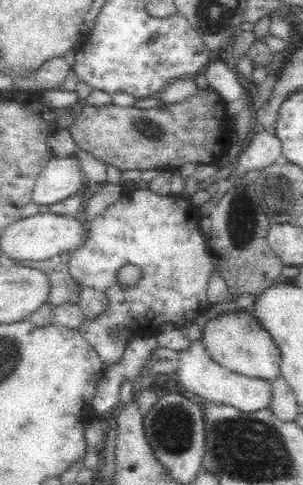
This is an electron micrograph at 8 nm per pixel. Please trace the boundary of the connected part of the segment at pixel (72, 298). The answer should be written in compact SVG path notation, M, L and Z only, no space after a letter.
M64 252L42 261L18 260L17 264L42 270L46 274L48 282L50 282L48 303L53 306L78 304L81 289L76 280L69 274L70 256L71 252Z

